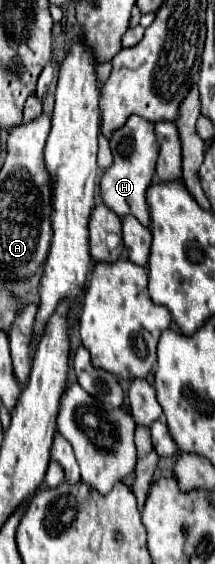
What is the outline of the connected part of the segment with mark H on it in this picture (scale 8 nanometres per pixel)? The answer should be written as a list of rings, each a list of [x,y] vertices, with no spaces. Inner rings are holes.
[[[130,116],[126,120],[126,124],[120,126],[118,130],[114,130],[114,136],[110,136],[110,148],[112,148],[114,162],[110,168],[106,168],[102,172],[102,178],[100,178],[102,202],[110,210],[114,210],[114,214],[118,214],[120,218],[134,216],[134,218],[138,218],[138,222],[142,222],[142,226],[150,226],[146,188],[150,186],[150,182],[154,178],[154,162],[158,156],[158,142],[154,136],[154,124],[144,118]]]

